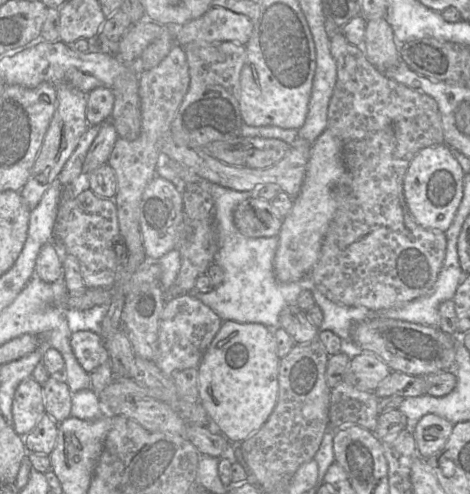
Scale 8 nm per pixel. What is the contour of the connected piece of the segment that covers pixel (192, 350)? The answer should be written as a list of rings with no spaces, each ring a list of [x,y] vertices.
[[[191,294],[165,302],[159,323],[156,366],[168,377],[189,368],[198,368],[223,321],[208,306]]]

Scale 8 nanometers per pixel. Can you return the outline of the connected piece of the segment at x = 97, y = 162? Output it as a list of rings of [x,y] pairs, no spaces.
[[[109,120],[100,125],[98,135],[91,144],[82,167],[82,172],[85,174],[89,174],[98,167],[107,164],[118,139],[117,132]]]

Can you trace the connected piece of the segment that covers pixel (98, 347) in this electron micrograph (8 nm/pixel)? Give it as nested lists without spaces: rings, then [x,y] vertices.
[[[76,330],[71,336],[71,348],[82,368],[90,373],[106,361],[110,355],[103,338],[96,332]]]

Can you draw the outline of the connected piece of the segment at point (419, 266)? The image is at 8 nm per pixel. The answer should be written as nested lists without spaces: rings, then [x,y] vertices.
[[[341,31],[331,38],[330,53],[336,63],[337,80],[328,105],[327,128],[342,144],[343,159],[349,178],[346,183],[339,183],[334,187],[336,211],[322,241],[318,260],[310,271],[310,278],[326,298],[340,305],[365,307],[371,311],[399,307],[433,291],[445,259],[447,241],[444,232],[420,226],[411,216],[403,193],[404,176],[413,157],[425,147],[444,143],[438,106],[427,94],[408,88],[378,71],[368,61],[362,48],[350,44]]]

